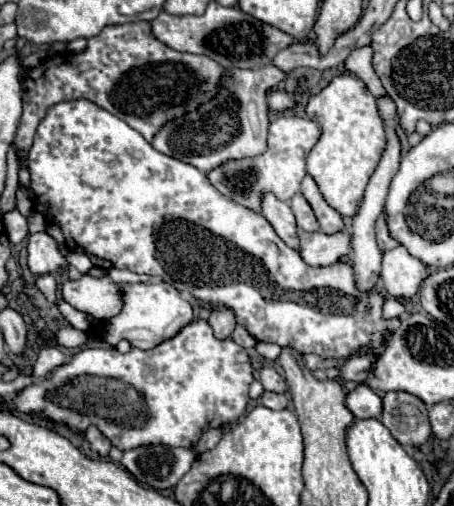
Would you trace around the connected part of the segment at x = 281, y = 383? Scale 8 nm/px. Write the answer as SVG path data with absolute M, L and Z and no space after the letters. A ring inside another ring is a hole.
M265 366L263 370L261 370L261 384L263 384L263 388L265 390L271 390L271 392L285 392L287 390L287 382L285 382L285 378L275 370L275 368L271 368L271 366Z

